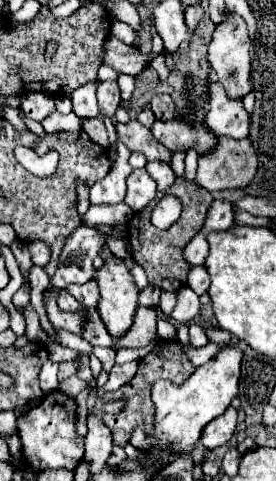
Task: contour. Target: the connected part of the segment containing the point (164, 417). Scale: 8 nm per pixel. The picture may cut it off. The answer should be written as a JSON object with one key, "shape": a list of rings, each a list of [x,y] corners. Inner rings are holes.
{"shape":[[[229,344],[221,348],[207,364],[199,366],[185,384],[175,386],[167,380],[157,380],[153,384],[153,402],[157,408],[153,446],[159,446],[163,450],[161,462],[169,460],[169,446],[177,454],[189,454],[193,444],[199,440],[205,424],[209,424],[213,418],[221,416],[227,410],[231,400],[239,392],[241,360],[243,360],[243,350]]]}

